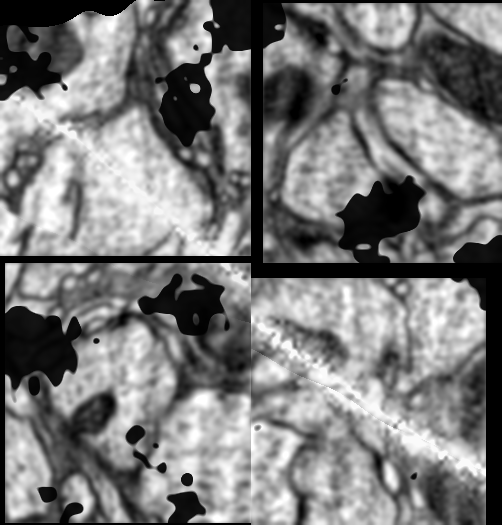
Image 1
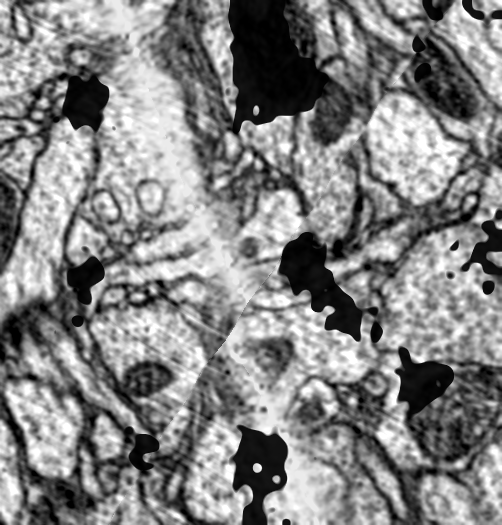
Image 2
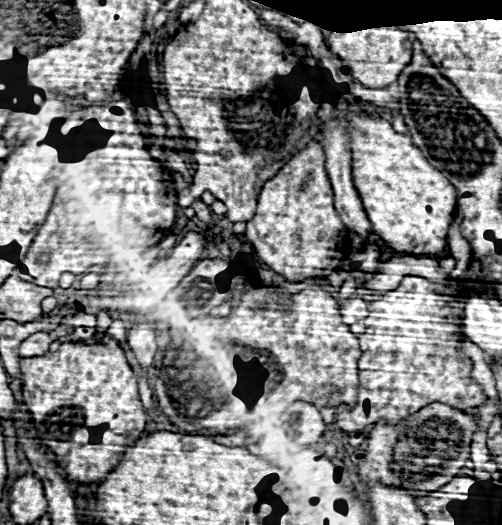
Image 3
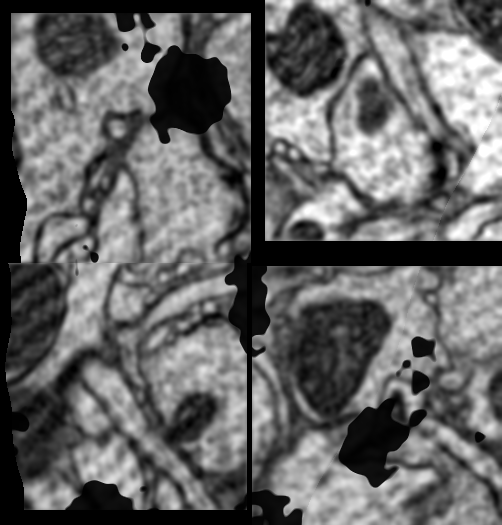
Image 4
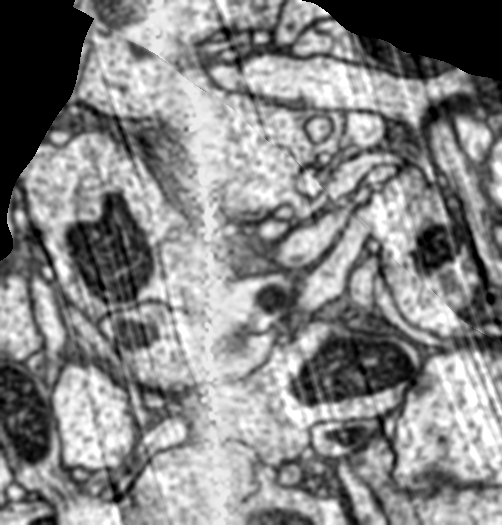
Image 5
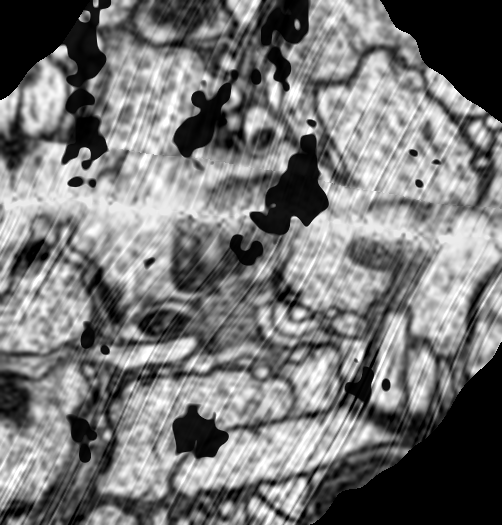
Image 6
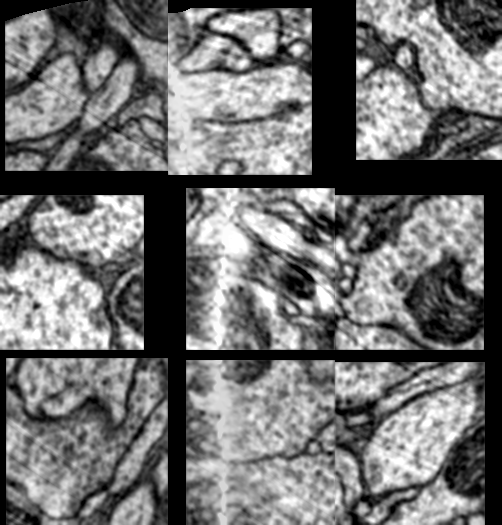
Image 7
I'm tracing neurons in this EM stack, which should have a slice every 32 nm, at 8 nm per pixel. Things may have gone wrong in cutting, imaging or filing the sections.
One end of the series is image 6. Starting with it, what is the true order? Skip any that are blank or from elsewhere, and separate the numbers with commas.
6, 1, 3, 7, 4, 5, 2

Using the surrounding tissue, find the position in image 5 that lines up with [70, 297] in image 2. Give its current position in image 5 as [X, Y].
[408, 141]

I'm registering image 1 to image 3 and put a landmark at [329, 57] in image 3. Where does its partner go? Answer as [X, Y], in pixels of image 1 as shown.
[345, 31]

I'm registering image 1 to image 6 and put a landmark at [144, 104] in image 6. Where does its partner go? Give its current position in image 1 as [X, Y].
[452, 313]

